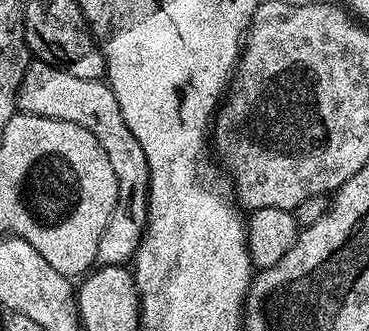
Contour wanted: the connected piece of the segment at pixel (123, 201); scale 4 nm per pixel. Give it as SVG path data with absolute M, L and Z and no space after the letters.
M34 59L23 74L21 88L17 91L17 107L37 116L75 122L95 134L117 179L115 210L111 214L111 222L107 222L107 230L103 230L103 238L99 238L97 264L128 265L134 259L145 233L145 223L149 220L149 167L147 154L143 154L139 138L131 134L123 118L123 110L119 110L119 102L115 102L112 88L104 79L77 78L64 67Z

